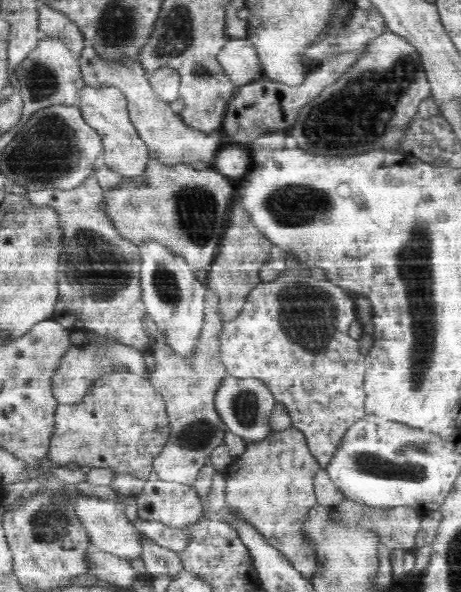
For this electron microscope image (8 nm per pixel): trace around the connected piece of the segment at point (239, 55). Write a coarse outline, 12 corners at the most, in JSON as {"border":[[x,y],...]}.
{"border":[[252,38],[230,39],[218,60],[238,87],[266,78]]}

